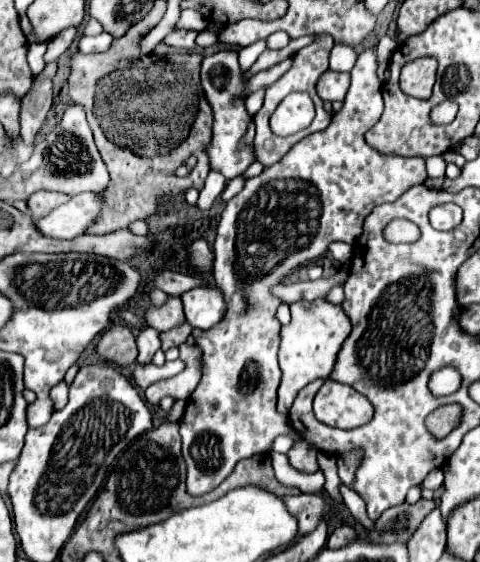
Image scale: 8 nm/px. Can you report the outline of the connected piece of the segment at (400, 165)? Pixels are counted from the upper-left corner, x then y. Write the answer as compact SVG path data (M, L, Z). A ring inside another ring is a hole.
M357 57L357 63L355 67L351 69L351 87L349 87L349 93L345 95L345 101L343 101L343 107L341 111L337 111L333 115L333 121L327 129L319 131L319 133L311 133L307 137L303 137L299 143L295 143L289 153L279 161L275 163L273 167L267 167L263 169L261 175L257 177L251 177L245 181L243 189L225 205L223 213L221 213L221 221L219 221L219 229L217 229L217 239L215 239L215 245L213 245L213 251L215 251L215 263L213 263L213 277L217 281L217 287L223 291L225 295L225 301L227 301L227 315L221 323L217 323L215 327L207 329L207 331L201 331L201 329L195 329L193 335L197 339L197 345L203 349L203 379L199 381L197 389L191 393L191 397L187 399L187 405L185 405L185 413L183 417L179 419L179 431L181 431L181 439L183 439L183 457L185 457L185 463L187 463L187 491L191 495L203 495L203 493L209 493L211 489L215 489L231 471L233 467L237 465L237 461L245 459L245 457L251 457L251 455L257 455L257 453L269 453L271 447L273 447L273 441L275 437L279 435L287 435L293 427L289 423L289 419L281 413L277 413L275 405L277 405L277 387L279 387L279 381L281 381L281 369L279 369L279 363L277 363L277 349L279 349L279 321L275 319L275 311L277 307L281 305L281 301L277 297L271 295L271 287L277 285L277 283L283 283L285 275L289 275L291 271L303 267L305 263L321 257L329 243L333 241L343 241L343 243L349 243L353 245L361 231L363 231L363 219L373 211L373 207L381 205L381 203L387 203L387 201L393 201L397 199L403 191L407 191L409 187L413 185L421 185L423 179L427 179L427 173L425 173L425 163L423 159L419 157L395 157L395 155L381 155L377 153L373 147L369 147L363 139L363 131L359 129L359 57Z

